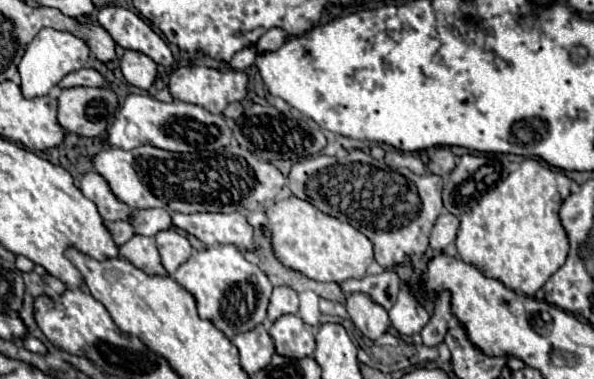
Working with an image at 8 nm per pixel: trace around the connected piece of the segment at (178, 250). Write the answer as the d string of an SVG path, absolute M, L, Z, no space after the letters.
M165 230L155 236L157 250L161 254L163 266L169 274L173 274L189 256L191 256L191 244L189 240L177 232L177 230Z

